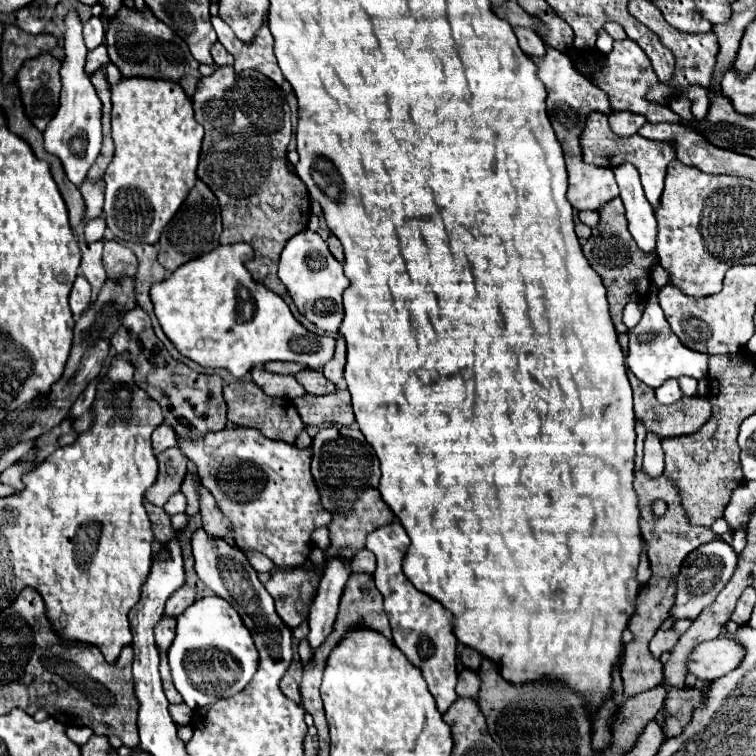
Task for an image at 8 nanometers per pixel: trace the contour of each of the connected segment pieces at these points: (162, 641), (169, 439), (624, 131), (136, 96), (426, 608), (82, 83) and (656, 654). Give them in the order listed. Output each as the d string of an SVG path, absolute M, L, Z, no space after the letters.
M162 617L162 621L156 625L154 635L156 635L156 645L160 653L166 653L168 647L172 645L174 629L176 629L176 619L168 619L168 617Z
M162 423L154 433L152 433L152 447L156 453L162 453L164 449L170 449L176 445L176 433L172 427Z
M614 111L614 113L608 115L608 119L610 119L612 131L620 137L634 135L646 123L646 119L642 115L630 113L630 111Z
M120 79L116 85L110 87L112 93L112 139L114 139L114 159L108 165L106 173L104 173L104 183L106 183L106 197L104 197L104 219L106 225L110 229L110 233L122 241L132 241L132 243L156 243L160 239L162 229L166 227L166 223L174 217L174 213L178 211L178 207L182 205L182 201L186 199L188 191L194 187L196 183L196 167L198 167L198 159L200 159L200 151L202 151L202 137L204 137L204 127L200 127L194 119L194 111L192 111L192 101L190 97L184 95L184 89L178 83L168 83L162 79Z
M398 519L392 521L390 525L372 531L366 539L366 549L370 549L378 561L378 567L374 571L374 581L376 581L376 589L384 597L384 611L390 619L394 643L422 671L428 683L428 691L436 699L438 711L444 713L458 697L454 691L458 679L458 671L456 671L458 639L452 627L452 613L430 595L416 591L416 587L406 579L402 571L402 559L408 551L408 545L410 545L410 537L406 535Z
M70 9L64 17L66 33L64 33L64 51L66 57L62 61L62 95L60 95L60 107L52 121L48 123L44 131L44 147L48 153L56 155L66 171L66 177L80 185L86 179L88 169L96 161L100 147L102 147L102 101L96 95L96 89L92 87L92 81L88 75L84 75L84 63L86 63L86 45L82 39L82 21L78 17L76 9Z
M668 629L668 631L656 631L656 635L652 637L650 641L650 651L652 651L652 657L654 659L660 659L662 653L670 651L674 647L674 643L678 641L678 633L674 629Z

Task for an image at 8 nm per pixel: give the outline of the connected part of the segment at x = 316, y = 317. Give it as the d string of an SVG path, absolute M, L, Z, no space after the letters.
M300 231L292 239L288 239L280 263L278 263L278 277L286 285L290 297L294 299L300 313L304 313L314 325L328 333L336 333L344 319L344 305L342 293L350 285L346 279L342 265L330 255L326 241L312 231Z

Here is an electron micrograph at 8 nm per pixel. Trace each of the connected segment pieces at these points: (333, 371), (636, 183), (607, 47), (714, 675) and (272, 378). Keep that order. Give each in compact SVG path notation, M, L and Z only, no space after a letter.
M340 335L338 337L338 345L336 345L336 353L334 353L332 361L324 365L322 373L324 373L324 377L328 381L340 385L342 377L344 377L344 365L346 365L346 343L344 343L344 337Z
M630 163L618 165L614 169L614 175L620 187L620 199L626 207L630 233L638 247L650 253L656 247L656 215L644 195L644 189L640 187L640 175Z
M600 29L600 31L598 31L596 49L598 49L598 51L602 51L602 53L608 53L608 51L612 51L612 43L614 43L614 39L612 39L604 29Z
M718 637L692 649L688 673L692 673L698 681L714 681L738 667L742 657L744 649L738 643L734 643L730 637Z
M252 369L252 381L266 391L272 397L286 397L286 399L296 399L298 395L304 395L304 387L292 377L292 375L274 375L264 369Z

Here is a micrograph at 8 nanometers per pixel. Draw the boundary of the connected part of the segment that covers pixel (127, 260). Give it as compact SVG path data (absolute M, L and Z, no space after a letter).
M102 239L104 241L104 267L106 267L106 275L110 279L120 279L120 277L126 277L126 275L136 275L136 255L112 241L112 239Z

